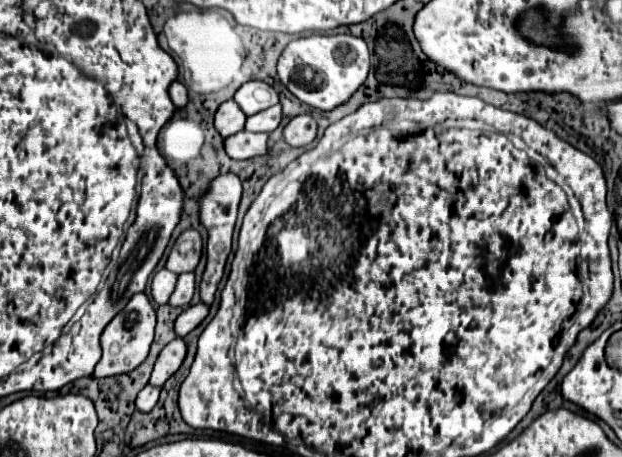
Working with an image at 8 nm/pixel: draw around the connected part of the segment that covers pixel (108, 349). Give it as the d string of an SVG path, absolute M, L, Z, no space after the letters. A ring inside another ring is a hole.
M137 293L131 297L131 301L125 305L123 311L119 311L111 323L101 333L101 349L103 355L95 367L93 377L109 377L109 375L121 375L127 371L133 371L141 365L141 361L147 357L149 347L153 343L153 331L155 331L155 311L149 303L149 297L145 293Z

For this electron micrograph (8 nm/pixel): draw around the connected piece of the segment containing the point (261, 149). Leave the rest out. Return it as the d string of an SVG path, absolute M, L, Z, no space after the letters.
M239 131L225 139L225 151L231 159L251 159L251 157L267 153L269 149L267 139L269 139L267 133Z

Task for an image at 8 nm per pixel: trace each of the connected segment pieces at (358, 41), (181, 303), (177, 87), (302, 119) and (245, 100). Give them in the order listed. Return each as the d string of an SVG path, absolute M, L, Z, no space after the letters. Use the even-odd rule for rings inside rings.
M309 35L309 37L301 37L301 39L293 39L285 51L279 57L277 63L277 75L281 79L281 83L303 103L323 109L323 111L331 111L337 105L345 103L357 89L359 85L365 81L369 73L369 49L367 43L361 37L353 37L353 35Z
M183 273L177 279L177 285L169 299L169 305L171 307L187 307L193 293L195 293L195 277L193 277L193 273Z
M173 81L169 85L169 97L175 103L175 107L185 107L185 103L187 103L187 89L179 81Z
M297 115L283 127L283 139L291 147L305 147L317 135L317 123L311 115Z
M247 81L243 83L235 93L235 103L241 107L245 115L255 115L275 103L279 103L279 97L275 89L263 81Z

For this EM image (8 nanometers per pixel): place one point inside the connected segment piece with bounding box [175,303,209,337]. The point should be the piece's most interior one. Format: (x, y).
(192, 316)

